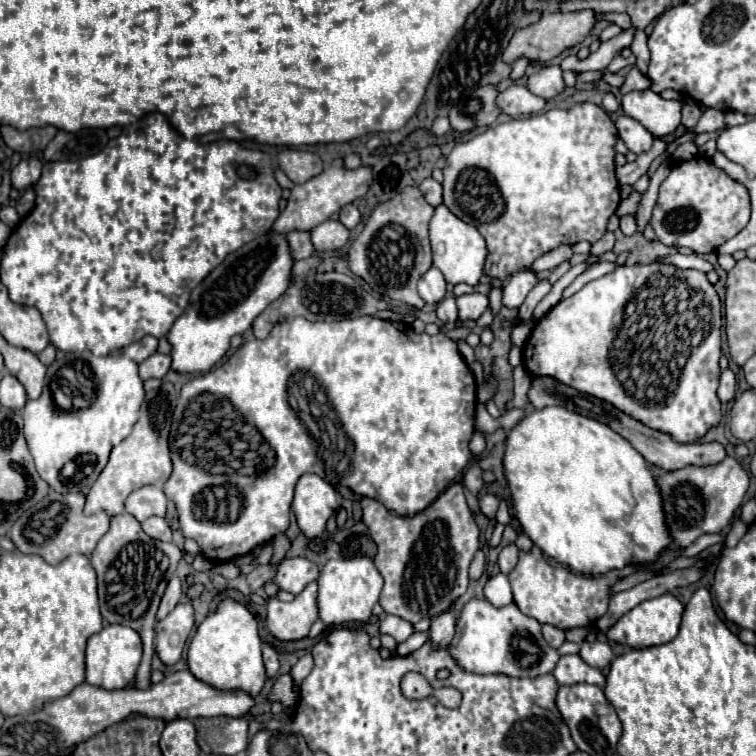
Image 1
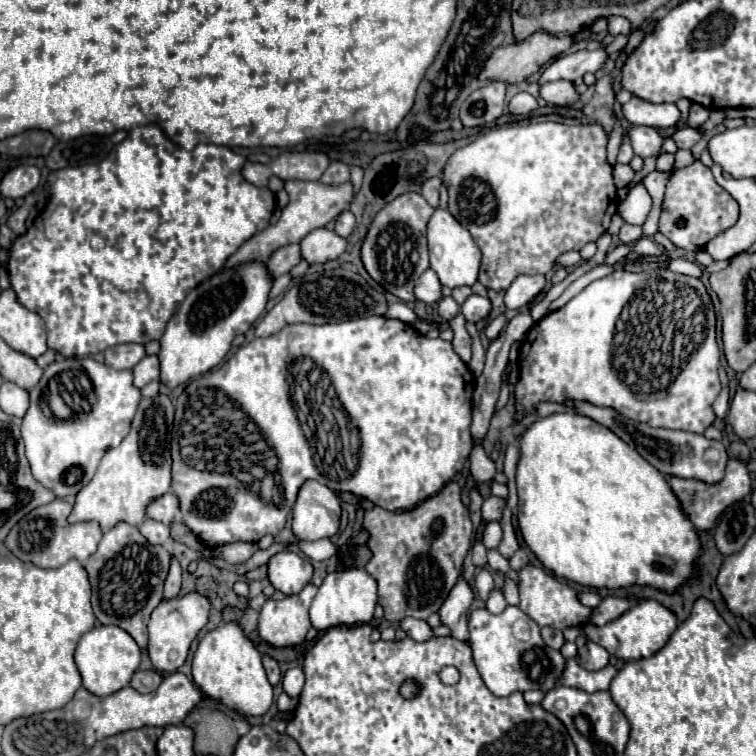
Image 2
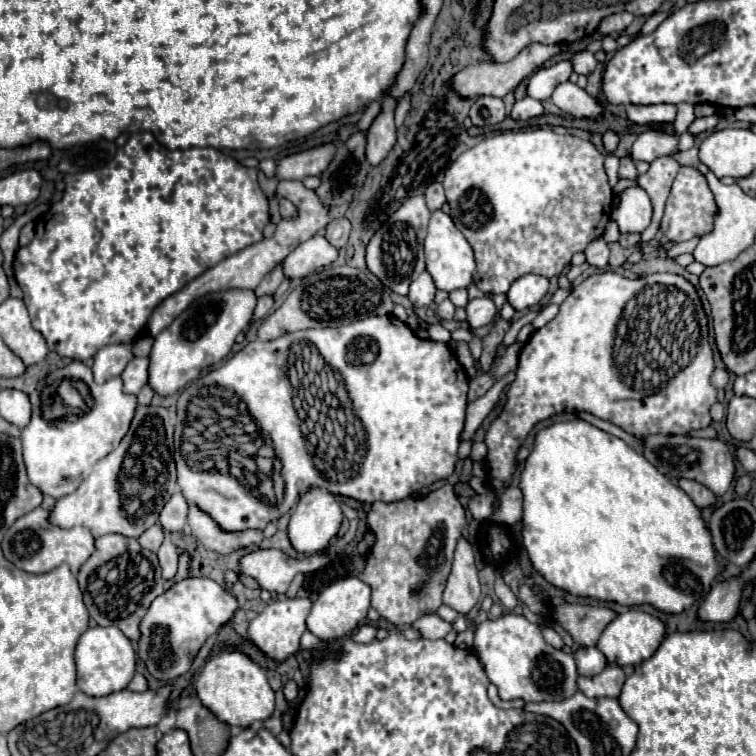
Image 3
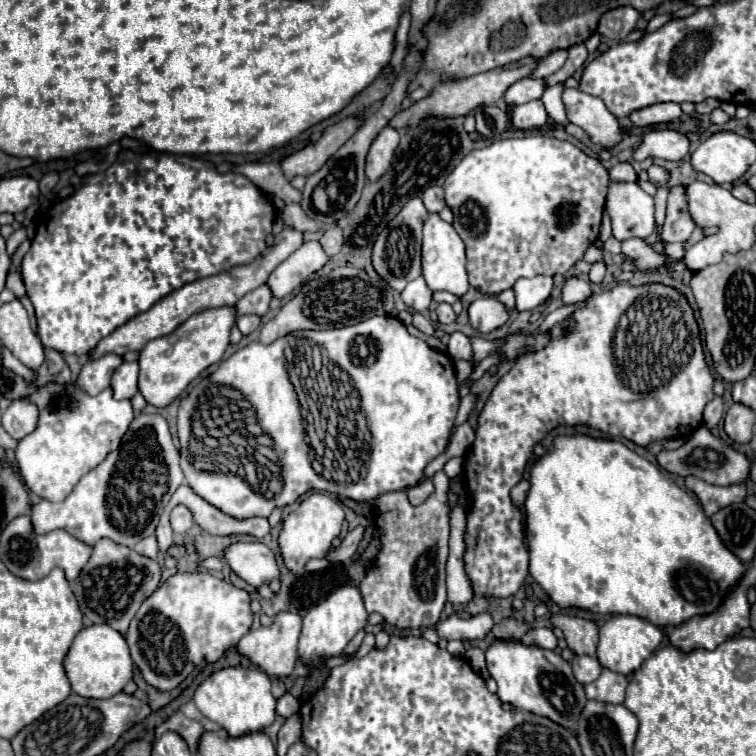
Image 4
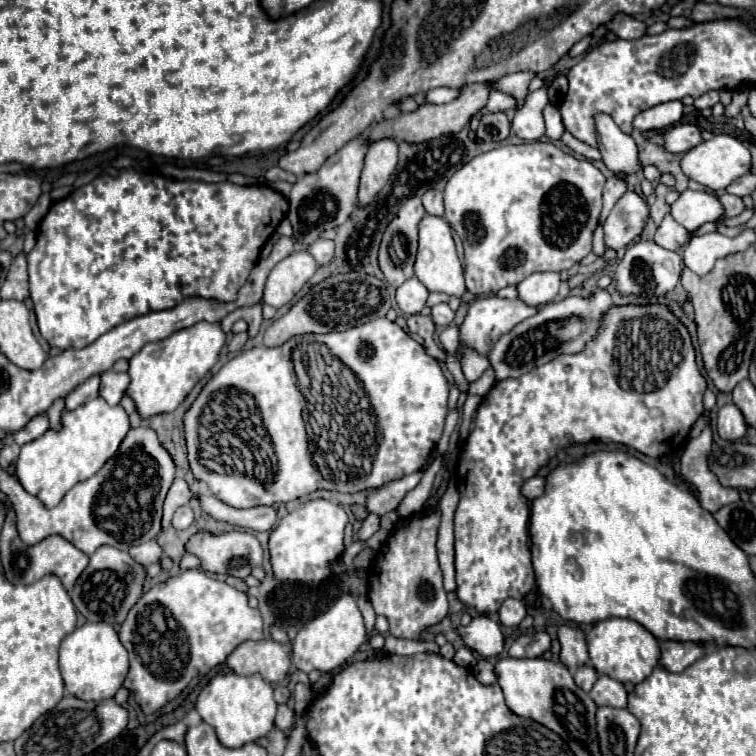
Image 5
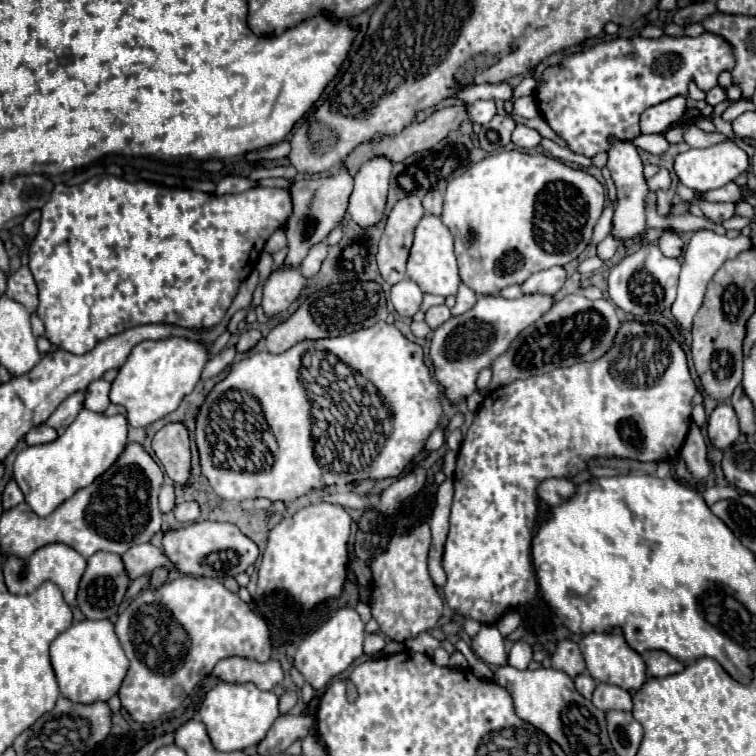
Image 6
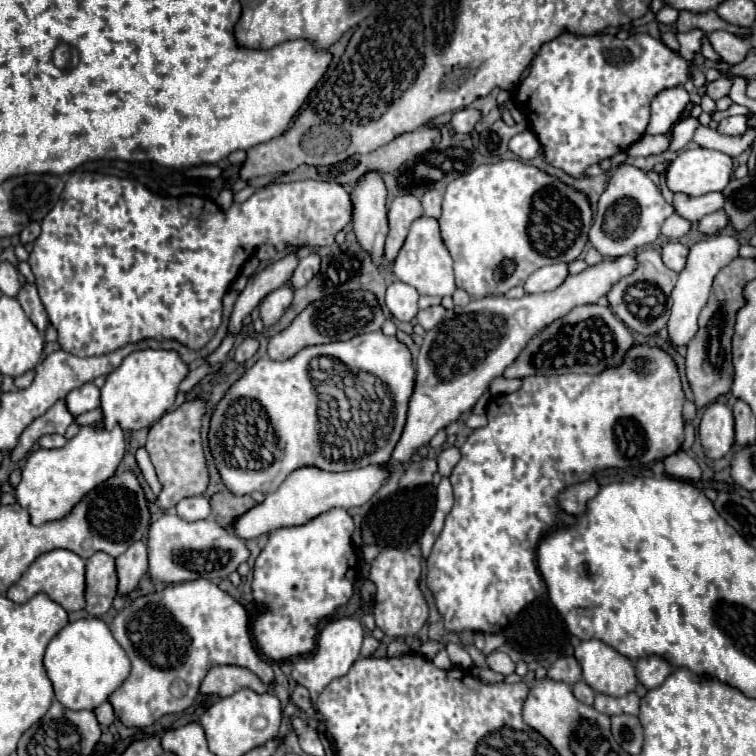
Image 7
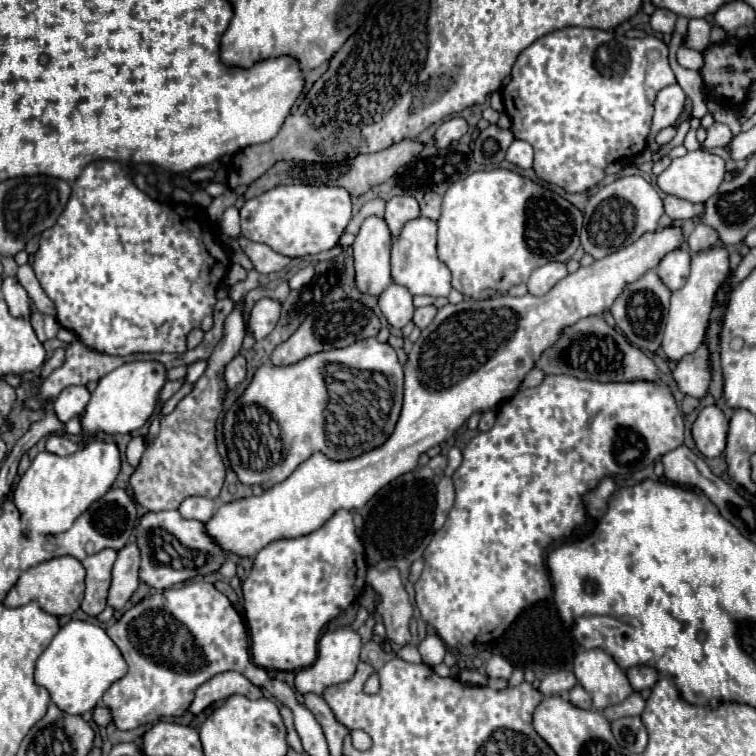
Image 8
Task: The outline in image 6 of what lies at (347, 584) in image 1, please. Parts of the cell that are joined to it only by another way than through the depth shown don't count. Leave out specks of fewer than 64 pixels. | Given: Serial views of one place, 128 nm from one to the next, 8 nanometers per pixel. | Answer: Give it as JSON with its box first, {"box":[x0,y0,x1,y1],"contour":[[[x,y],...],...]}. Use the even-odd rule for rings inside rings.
{"box":[294,606,366,690],"contour":[[[344,606],[344,608],[336,610],[328,622],[324,622],[318,630],[308,634],[298,644],[294,664],[302,672],[306,682],[310,682],[314,686],[314,690],[322,690],[330,678],[344,672],[356,658],[362,656],[364,634],[366,634],[366,630],[364,630],[364,622],[362,622],[360,614],[354,608]]]}

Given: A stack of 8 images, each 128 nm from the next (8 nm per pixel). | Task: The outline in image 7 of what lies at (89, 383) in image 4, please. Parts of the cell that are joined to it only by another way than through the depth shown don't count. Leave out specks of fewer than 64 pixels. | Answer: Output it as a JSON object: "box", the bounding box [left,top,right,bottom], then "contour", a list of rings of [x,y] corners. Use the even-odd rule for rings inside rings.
{"box":[12,400,74,460],"contour":[[[58,400],[44,416],[36,418],[20,436],[18,446],[12,450],[12,460],[22,460],[32,444],[38,442],[40,436],[44,434],[64,434],[66,428],[72,424],[74,416],[68,412],[68,406],[64,404],[64,400]]]}

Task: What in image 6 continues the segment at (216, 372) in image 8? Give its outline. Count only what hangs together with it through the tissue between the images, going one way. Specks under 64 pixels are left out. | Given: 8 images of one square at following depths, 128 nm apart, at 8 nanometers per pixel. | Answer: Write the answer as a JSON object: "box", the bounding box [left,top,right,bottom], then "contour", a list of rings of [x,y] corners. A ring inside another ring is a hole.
{"box":[152,164,354,484],"contour":[[[340,164],[336,168],[336,172],[332,172],[330,176],[318,176],[318,178],[310,178],[310,180],[296,180],[290,188],[292,194],[292,216],[286,222],[284,230],[288,236],[288,256],[284,260],[284,266],[298,266],[308,250],[322,242],[332,228],[336,228],[342,218],[346,216],[346,208],[348,208],[348,196],[352,194],[352,186],[354,186],[354,178],[348,174],[348,170],[344,168],[344,164]],[[180,422],[166,424],[152,440],[152,450],[160,460],[164,472],[176,482],[184,484],[190,474],[190,438]]]}

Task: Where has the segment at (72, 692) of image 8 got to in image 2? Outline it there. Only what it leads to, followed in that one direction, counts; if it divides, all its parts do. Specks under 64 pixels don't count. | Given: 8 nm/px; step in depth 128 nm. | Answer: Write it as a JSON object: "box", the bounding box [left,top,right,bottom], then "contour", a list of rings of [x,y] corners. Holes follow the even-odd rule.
{"box":[76,626,140,696],"contour":[[[96,626],[86,632],[76,648],[76,666],[82,674],[82,686],[96,696],[108,696],[128,686],[132,674],[140,664],[140,648],[128,632],[116,626]]]}

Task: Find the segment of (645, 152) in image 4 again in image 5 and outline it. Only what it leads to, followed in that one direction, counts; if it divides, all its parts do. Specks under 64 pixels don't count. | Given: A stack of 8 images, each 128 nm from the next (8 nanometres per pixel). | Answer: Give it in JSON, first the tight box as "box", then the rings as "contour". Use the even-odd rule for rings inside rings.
{"box":[664,124,702,154],"contour":[[[678,124],[668,128],[664,134],[664,150],[670,154],[684,154],[688,150],[692,150],[694,146],[698,146],[702,142],[700,138],[700,128],[694,124]]]}

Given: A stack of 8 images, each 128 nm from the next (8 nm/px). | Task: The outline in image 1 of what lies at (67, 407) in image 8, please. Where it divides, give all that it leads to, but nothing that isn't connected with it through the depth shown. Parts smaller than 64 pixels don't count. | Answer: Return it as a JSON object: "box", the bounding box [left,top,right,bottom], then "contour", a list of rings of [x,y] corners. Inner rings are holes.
{"box":[140,352,172,380],"contour":[[[154,352],[144,362],[140,362],[140,376],[142,376],[142,380],[164,378],[166,372],[170,370],[170,362],[172,362],[170,356],[160,354],[160,352]]]}

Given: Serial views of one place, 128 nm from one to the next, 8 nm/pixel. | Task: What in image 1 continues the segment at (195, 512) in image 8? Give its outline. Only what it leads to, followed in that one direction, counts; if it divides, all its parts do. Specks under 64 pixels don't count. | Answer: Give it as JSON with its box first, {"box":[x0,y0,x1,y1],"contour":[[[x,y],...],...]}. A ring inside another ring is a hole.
{"box":[124,486,164,522],"contour":[[[144,486],[132,492],[124,504],[124,510],[136,516],[140,522],[144,522],[150,516],[164,516],[164,492],[160,486]]]}

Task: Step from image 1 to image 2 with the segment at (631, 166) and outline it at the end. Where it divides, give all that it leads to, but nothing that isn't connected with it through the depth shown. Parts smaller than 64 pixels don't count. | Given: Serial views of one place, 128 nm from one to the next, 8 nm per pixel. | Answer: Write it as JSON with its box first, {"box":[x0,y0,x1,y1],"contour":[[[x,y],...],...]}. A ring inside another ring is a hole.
{"box":[614,128,700,188],"contour":[[[682,128],[682,130],[676,130],[670,138],[676,142],[676,146],[678,148],[684,148],[684,150],[690,150],[698,140],[700,140],[700,132],[698,130],[694,130],[694,128]],[[616,164],[614,166],[614,182],[618,188],[624,188],[634,178],[634,170],[628,164]]]}

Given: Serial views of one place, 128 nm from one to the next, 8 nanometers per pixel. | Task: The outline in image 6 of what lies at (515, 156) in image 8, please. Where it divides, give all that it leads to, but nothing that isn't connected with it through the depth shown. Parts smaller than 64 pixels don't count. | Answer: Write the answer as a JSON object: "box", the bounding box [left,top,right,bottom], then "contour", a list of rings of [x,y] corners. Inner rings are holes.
{"box":[512,124,542,150],"contour":[[[518,124],[516,130],[512,132],[512,142],[518,146],[518,148],[524,148],[524,150],[532,150],[540,144],[542,136],[538,134],[538,130],[534,128],[528,128],[524,124]]]}

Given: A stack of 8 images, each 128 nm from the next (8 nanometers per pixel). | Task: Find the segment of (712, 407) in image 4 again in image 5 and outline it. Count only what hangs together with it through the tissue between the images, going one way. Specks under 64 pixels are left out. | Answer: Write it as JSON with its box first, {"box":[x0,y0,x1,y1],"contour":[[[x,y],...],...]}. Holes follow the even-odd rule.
{"box":[680,424,740,512],"contour":[[[706,424],[698,438],[690,438],[680,456],[680,474],[698,490],[698,500],[704,510],[718,512],[722,506],[740,500],[736,488],[724,488],[710,472],[706,456],[712,446],[712,428]]]}

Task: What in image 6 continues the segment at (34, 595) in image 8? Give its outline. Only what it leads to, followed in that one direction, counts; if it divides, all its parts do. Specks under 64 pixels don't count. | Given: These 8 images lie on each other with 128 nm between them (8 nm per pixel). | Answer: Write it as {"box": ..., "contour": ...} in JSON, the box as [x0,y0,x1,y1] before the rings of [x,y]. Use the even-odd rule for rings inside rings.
{"box":[4,542,86,604],"contour":[[[56,542],[56,544],[46,544],[44,546],[44,554],[32,554],[28,558],[18,558],[14,554],[6,556],[6,562],[4,562],[4,580],[6,580],[8,590],[14,592],[14,594],[30,594],[42,582],[52,580],[62,590],[64,600],[68,604],[74,604],[78,582],[80,582],[80,576],[84,574],[84,568],[86,568],[86,558],[84,556],[80,556],[70,546]]]}

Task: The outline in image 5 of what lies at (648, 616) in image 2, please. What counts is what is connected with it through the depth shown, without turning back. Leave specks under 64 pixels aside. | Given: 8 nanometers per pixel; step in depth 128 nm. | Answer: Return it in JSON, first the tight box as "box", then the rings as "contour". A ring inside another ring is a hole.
{"box":[588,618,660,682],"contour":[[[608,618],[596,622],[588,632],[588,650],[590,664],[598,670],[598,674],[612,676],[620,682],[642,682],[660,660],[660,642],[652,636],[642,624],[628,618]]]}

